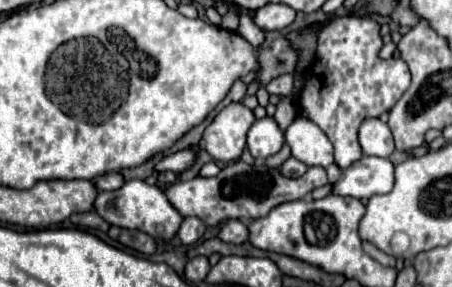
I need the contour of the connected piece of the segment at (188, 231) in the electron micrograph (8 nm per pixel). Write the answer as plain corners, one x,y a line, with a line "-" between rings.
183,218
181,228
179,228
179,238
185,246
195,244
205,232
205,224
199,218

